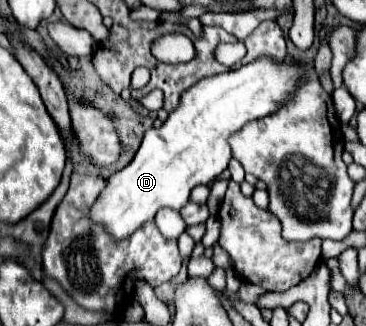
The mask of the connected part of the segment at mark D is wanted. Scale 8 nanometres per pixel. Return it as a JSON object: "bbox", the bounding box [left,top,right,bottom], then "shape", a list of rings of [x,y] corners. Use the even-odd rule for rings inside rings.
{"bbox":[89,58,307,240],"shape":[[[259,58],[253,60],[237,70],[229,70],[217,76],[201,78],[201,82],[193,84],[185,94],[181,94],[181,102],[177,104],[177,110],[169,114],[169,118],[163,122],[161,128],[147,130],[143,136],[143,142],[133,158],[131,164],[127,164],[123,170],[115,172],[107,180],[107,188],[99,194],[97,202],[93,204],[89,216],[91,220],[105,226],[105,230],[115,238],[123,240],[129,234],[133,234],[137,228],[141,228],[143,222],[153,220],[159,208],[173,208],[181,210],[189,202],[189,194],[199,184],[213,182],[229,164],[231,160],[231,148],[229,148],[229,136],[245,126],[247,122],[255,118],[263,118],[279,110],[307,80],[307,62],[299,60],[283,60],[277,62],[275,58]]]}

